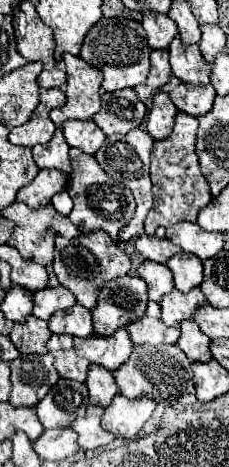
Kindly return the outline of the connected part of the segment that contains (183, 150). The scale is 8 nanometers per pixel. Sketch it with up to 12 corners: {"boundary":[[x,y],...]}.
{"boundary":[[178,112],[152,150],[158,226],[196,222],[212,194],[194,152],[198,120]]}

